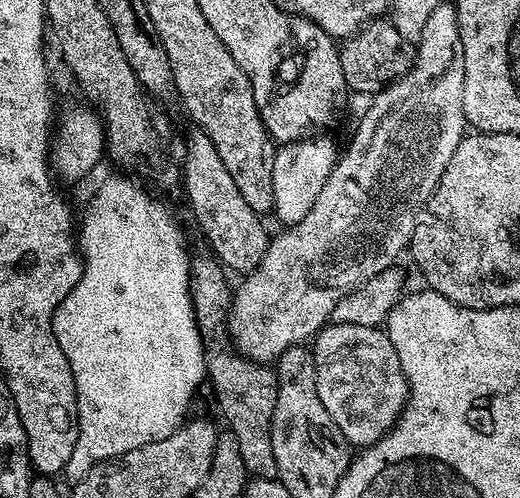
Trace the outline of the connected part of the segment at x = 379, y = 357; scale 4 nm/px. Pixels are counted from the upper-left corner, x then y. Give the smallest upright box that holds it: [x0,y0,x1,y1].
[311,321,409,446]

